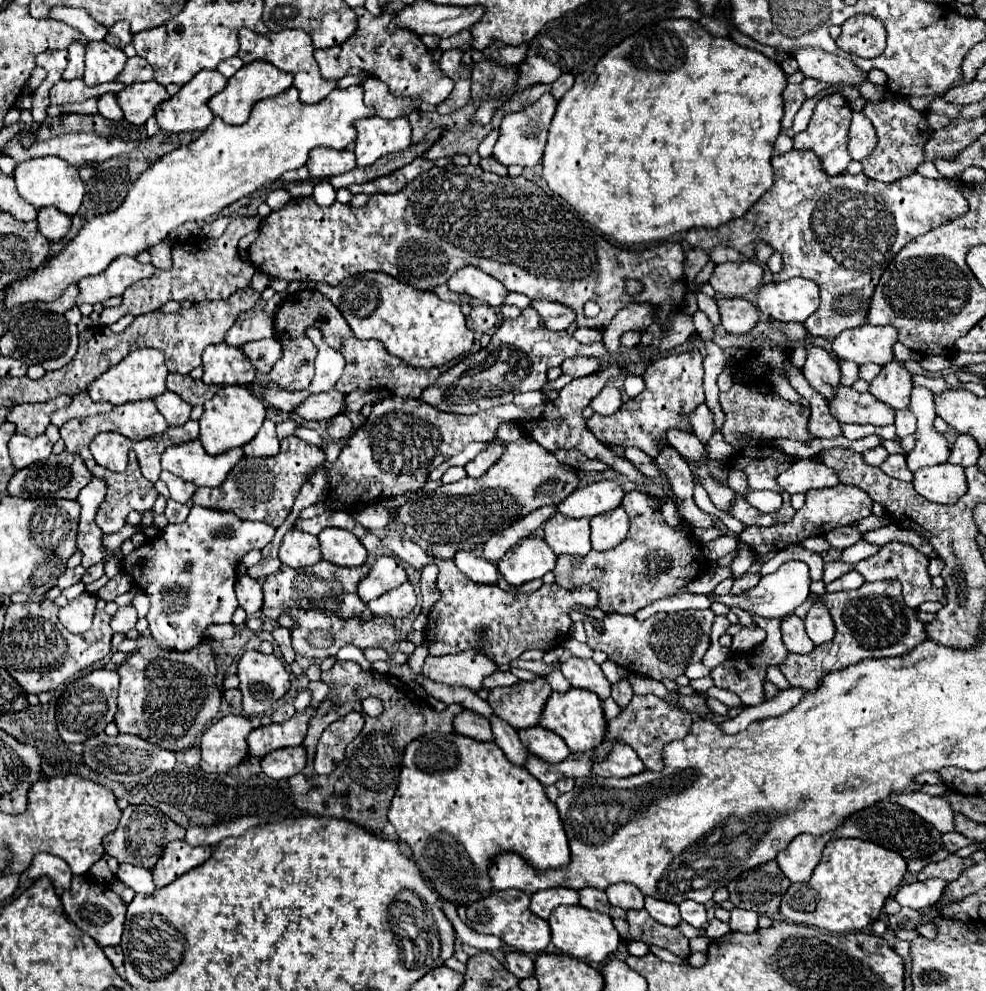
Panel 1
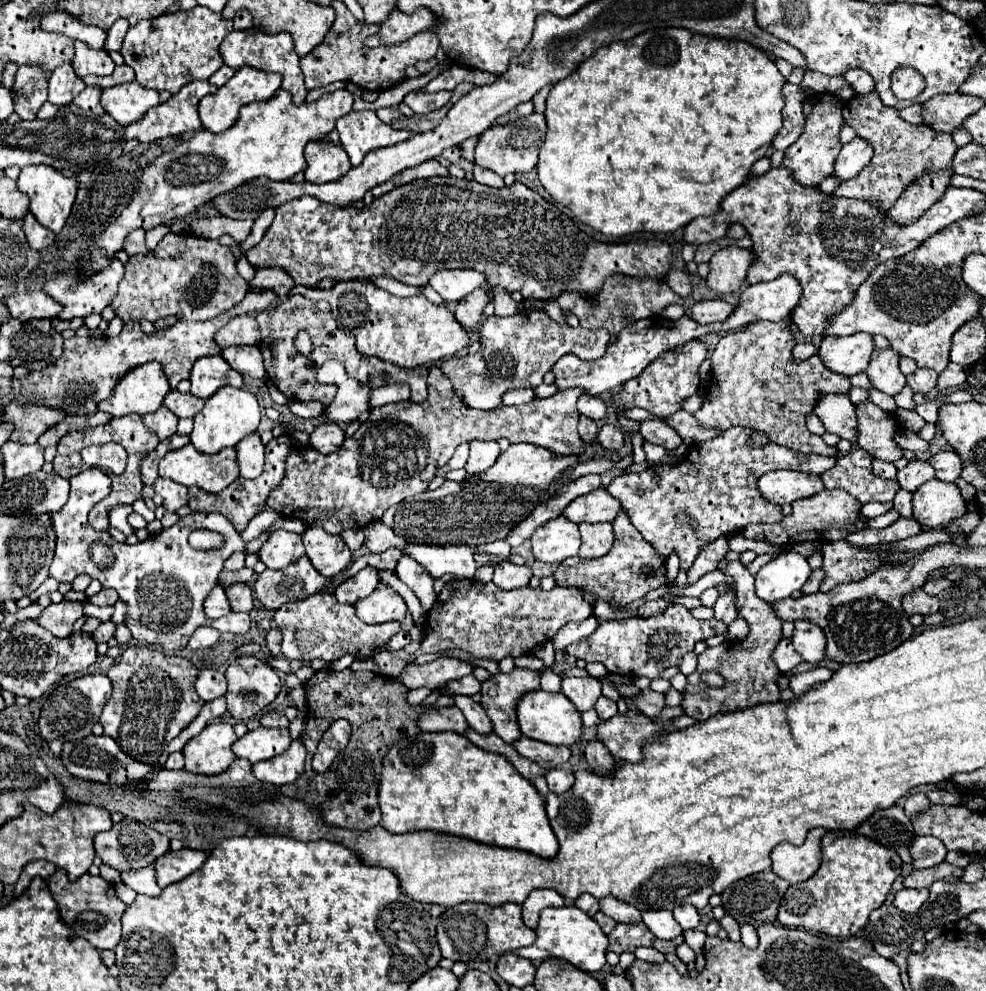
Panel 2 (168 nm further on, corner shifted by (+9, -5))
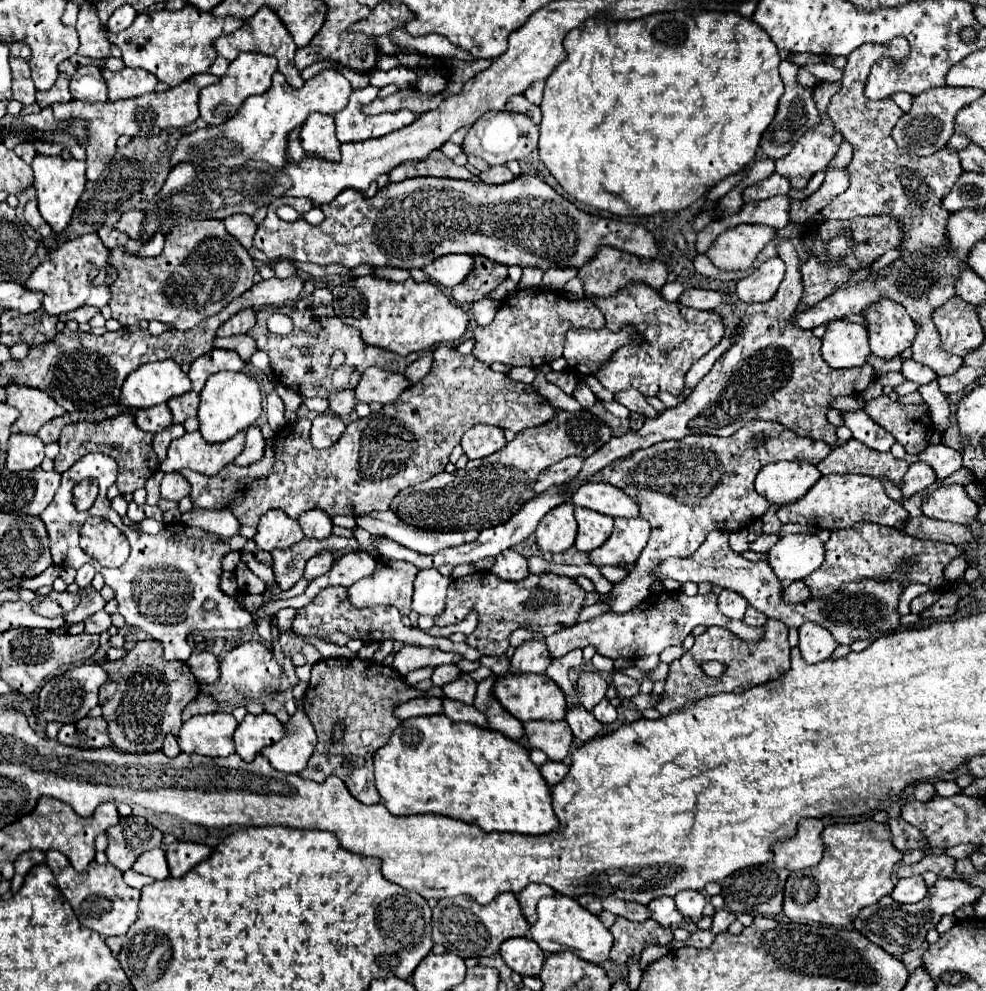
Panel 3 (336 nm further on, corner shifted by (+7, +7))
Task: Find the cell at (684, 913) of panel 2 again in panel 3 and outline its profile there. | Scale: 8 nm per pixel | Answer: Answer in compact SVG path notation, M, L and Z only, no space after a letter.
M682 890L674 896L676 900L676 908L682 912L684 918L692 918L694 922L702 918L702 910L704 910L704 896L700 892L694 890Z

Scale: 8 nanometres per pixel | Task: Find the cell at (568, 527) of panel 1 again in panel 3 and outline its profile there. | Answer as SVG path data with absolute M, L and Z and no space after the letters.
M564 502L550 510L536 528L536 544L544 554L562 554L566 552L576 538L578 522L574 516L574 506Z

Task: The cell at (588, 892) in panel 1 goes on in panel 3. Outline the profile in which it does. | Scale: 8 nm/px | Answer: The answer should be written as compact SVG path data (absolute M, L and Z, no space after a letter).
M592 894L580 896L580 898L578 898L578 902L580 902L586 910L590 910L592 914L598 914L598 912L602 910L602 902L600 902L600 898L598 898L598 896L592 896Z

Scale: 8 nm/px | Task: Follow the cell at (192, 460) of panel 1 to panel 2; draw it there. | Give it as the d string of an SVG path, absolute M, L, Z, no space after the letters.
M188 444L180 450L168 452L160 460L160 476L176 480L178 484L184 484L184 486L198 486L206 492L220 492L226 486L230 486L230 482L234 482L238 478L236 450L234 448L224 448L218 454L200 454L198 450L194 450L192 444Z

